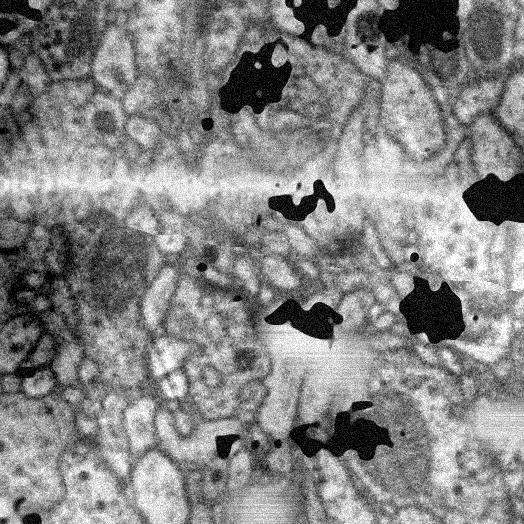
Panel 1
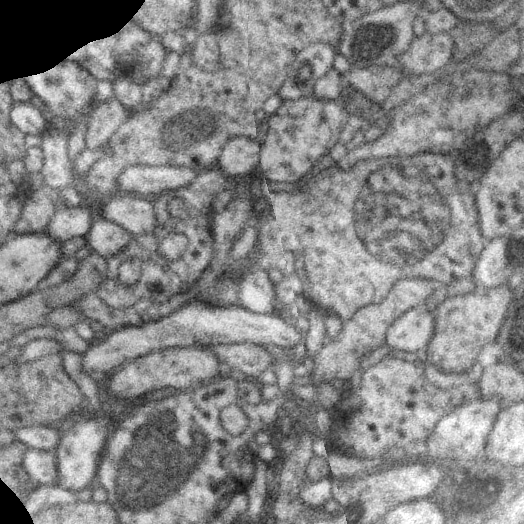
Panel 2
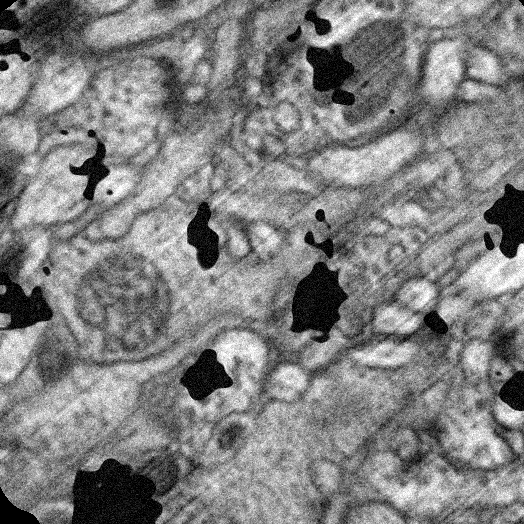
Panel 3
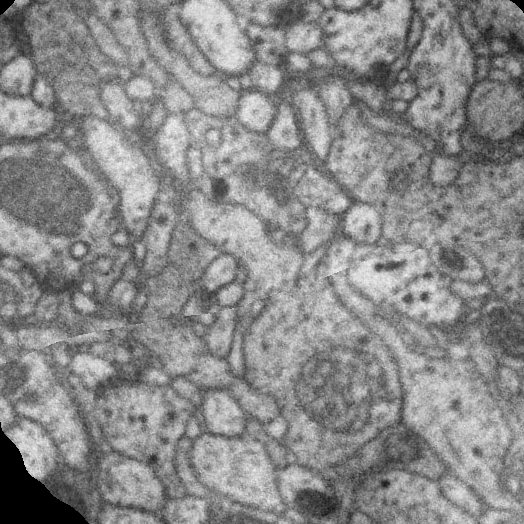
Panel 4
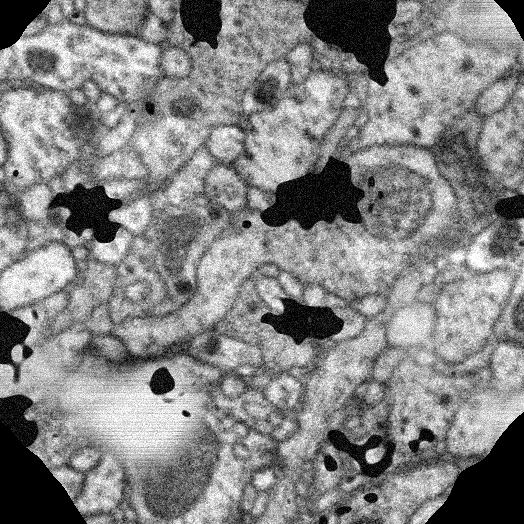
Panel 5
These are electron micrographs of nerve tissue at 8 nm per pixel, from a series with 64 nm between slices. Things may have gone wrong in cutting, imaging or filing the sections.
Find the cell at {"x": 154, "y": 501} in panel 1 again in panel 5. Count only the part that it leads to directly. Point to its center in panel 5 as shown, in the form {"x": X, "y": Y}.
{"x": 43, "y": 272}

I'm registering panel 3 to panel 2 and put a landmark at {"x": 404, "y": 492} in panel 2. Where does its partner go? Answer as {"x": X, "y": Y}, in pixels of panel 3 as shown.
{"x": 109, "y": 24}

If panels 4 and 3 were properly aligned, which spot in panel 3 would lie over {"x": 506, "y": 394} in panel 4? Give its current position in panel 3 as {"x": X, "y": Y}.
{"x": 90, "y": 464}

